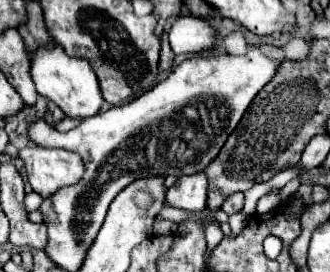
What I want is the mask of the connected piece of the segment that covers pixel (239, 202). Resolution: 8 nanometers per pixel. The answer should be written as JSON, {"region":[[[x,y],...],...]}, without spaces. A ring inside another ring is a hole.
{"region":[[[234,193],[234,195],[230,195],[230,197],[224,201],[222,211],[224,211],[226,215],[234,215],[234,213],[238,213],[242,207],[244,207],[244,193]]]}

